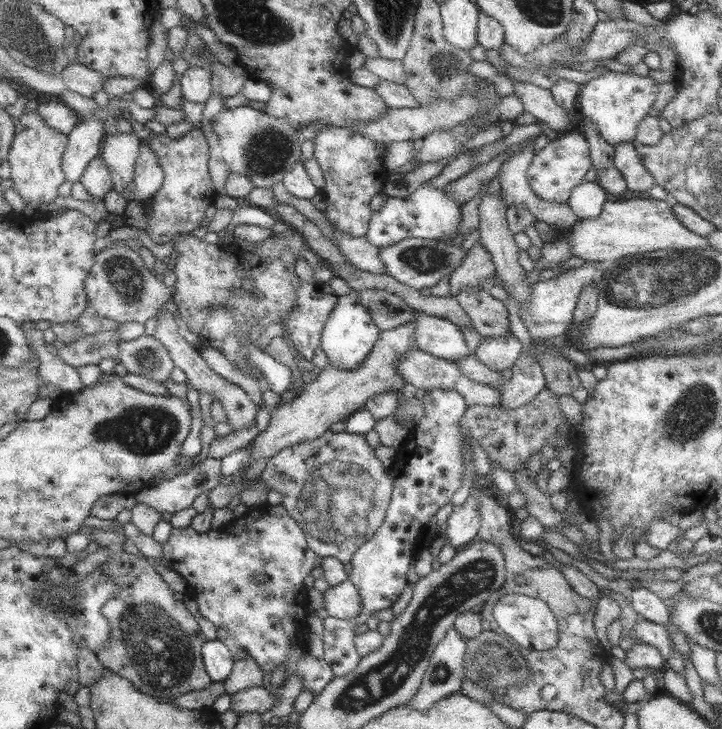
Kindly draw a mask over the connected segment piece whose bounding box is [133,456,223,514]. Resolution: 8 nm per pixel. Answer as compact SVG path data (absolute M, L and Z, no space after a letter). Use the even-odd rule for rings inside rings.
M207 456L194 464L185 474L160 480L156 485L133 495L135 504L143 504L159 513L170 513L192 507L196 497L221 484L220 459Z

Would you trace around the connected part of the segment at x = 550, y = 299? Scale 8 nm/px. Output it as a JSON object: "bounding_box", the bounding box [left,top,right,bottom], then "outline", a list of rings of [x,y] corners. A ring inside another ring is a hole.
{"bounding_box":[518,262,604,345],"outline":[[[585,262],[581,267],[571,268],[553,280],[535,282],[532,292],[524,307],[518,310],[518,317],[527,329],[528,335],[535,338],[553,338],[557,345],[565,342],[566,328],[572,322],[572,312],[575,308],[579,291],[583,286],[595,284],[598,286],[604,269],[597,270]]]}

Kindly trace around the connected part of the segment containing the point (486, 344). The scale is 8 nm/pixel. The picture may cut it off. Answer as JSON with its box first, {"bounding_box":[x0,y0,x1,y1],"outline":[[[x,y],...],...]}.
{"bounding_box":[473,333,522,372],"outline":[[[511,333],[503,336],[484,337],[473,355],[487,368],[501,372],[510,369],[522,350],[522,344]]]}

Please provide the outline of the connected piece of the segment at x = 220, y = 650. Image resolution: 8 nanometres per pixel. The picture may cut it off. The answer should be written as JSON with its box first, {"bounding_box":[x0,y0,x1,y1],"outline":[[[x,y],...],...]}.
{"bounding_box":[200,639,234,683],"outline":[[[217,639],[206,640],[200,653],[203,655],[204,669],[207,671],[211,682],[221,683],[232,672],[234,659],[224,643]]]}

